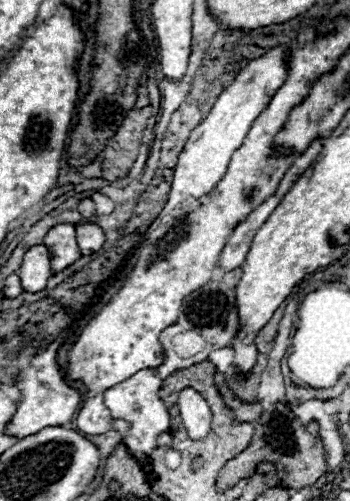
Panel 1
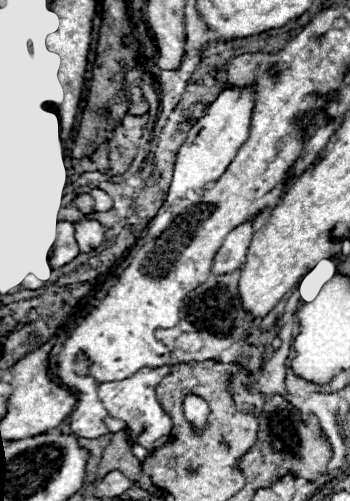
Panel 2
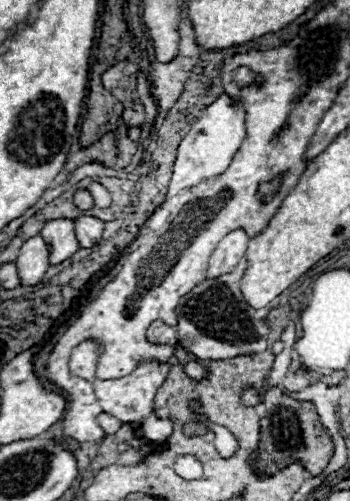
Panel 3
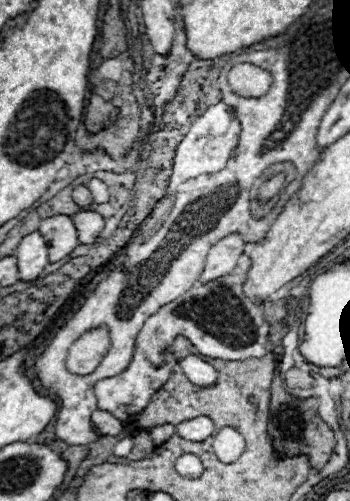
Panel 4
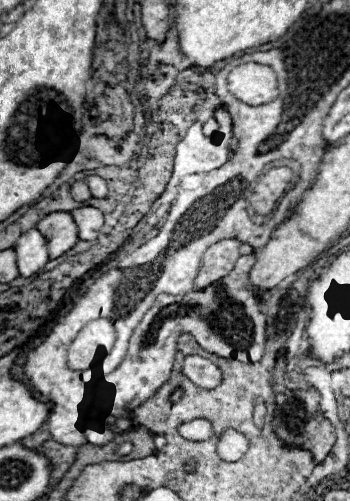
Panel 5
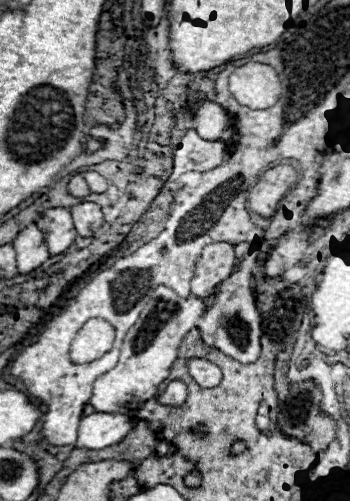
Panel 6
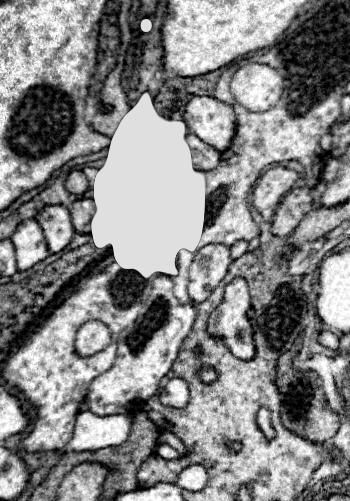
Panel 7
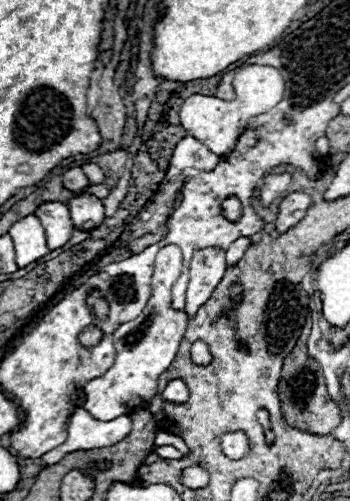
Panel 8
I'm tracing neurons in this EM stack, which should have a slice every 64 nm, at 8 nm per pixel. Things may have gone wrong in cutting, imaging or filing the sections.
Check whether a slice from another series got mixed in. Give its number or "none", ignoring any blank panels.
none

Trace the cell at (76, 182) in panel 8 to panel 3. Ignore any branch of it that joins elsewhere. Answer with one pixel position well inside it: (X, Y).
(83, 198)

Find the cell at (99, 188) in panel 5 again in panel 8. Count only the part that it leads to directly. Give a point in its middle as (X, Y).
(93, 172)

